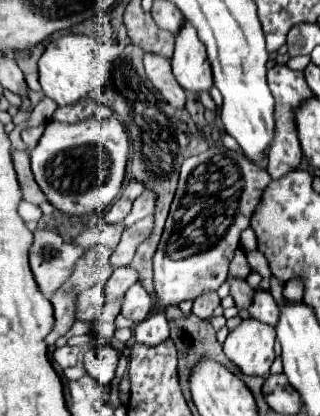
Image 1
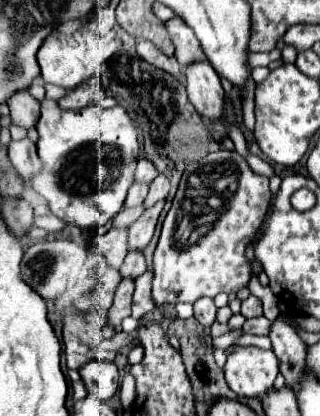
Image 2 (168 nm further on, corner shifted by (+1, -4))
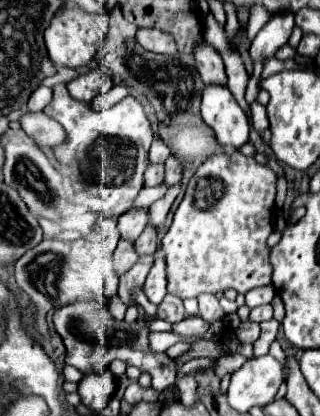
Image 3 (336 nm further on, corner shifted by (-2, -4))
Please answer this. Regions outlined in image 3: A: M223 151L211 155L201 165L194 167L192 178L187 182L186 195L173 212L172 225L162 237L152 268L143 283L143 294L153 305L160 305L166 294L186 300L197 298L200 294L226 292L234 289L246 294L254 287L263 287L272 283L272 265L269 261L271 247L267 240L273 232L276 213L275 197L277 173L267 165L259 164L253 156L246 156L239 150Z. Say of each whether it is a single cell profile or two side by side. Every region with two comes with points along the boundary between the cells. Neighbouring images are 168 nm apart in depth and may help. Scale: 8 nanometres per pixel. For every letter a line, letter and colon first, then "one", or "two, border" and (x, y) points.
A: two, border (159, 246), (165, 260), (167, 293)

